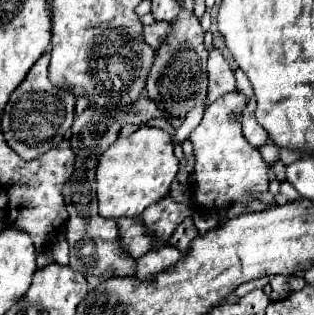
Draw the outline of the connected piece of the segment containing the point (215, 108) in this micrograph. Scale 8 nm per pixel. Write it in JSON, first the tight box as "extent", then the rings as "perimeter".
{"extent":[189,91,269,207],"perimeter":[[[239,91],[223,95],[215,103],[209,103],[201,123],[191,131],[189,141],[195,149],[193,171],[193,201],[213,201],[215,207],[229,207],[233,201],[251,199],[251,193],[265,193],[269,189],[269,165],[263,161],[259,149],[251,147],[241,133],[241,115],[247,105],[247,97]]]}

